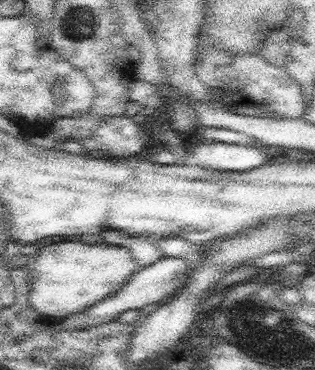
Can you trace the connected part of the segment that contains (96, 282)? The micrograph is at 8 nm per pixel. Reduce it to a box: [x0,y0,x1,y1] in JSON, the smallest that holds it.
[28,241,138,318]

